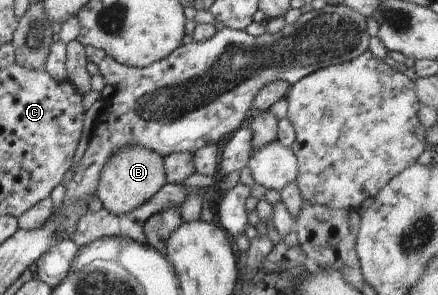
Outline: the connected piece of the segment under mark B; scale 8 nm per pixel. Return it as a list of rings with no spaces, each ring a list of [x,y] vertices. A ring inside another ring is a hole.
[[[130,145],[117,151],[101,171],[96,194],[105,209],[116,216],[134,211],[145,204],[166,182],[164,158],[141,145]]]

